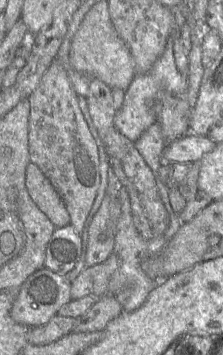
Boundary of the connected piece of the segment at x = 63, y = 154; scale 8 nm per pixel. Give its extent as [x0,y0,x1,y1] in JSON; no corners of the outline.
[28,59,100,235]

